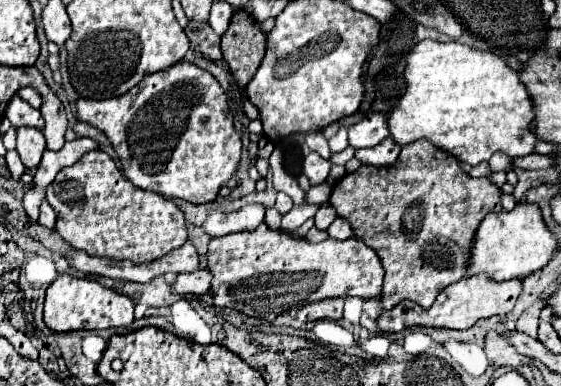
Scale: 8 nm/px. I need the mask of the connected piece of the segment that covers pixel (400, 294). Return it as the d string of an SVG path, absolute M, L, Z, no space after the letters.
M413 142L413 146L405 146L405 148L401 150L397 162L391 164L391 166L381 166L381 168L377 168L377 170L375 170L375 166L361 166L359 170L355 170L355 172L351 172L351 174L345 174L339 182L335 182L333 192L331 192L331 196L329 196L329 204L337 210L337 216L345 218L345 220L351 224L353 234L355 234L357 238L361 238L369 248L373 248L373 250L377 252L377 256L381 258L381 264L383 264L383 268L385 268L383 296L381 296L383 308L389 310L389 308L393 308L393 304L397 304L397 302L401 302L401 300L411 300L411 302L415 302L415 304L419 304L419 306L423 306L423 308L429 308L429 306L433 304L435 296L441 292L441 288L457 282L457 280L461 280L461 278L465 276L465 266L463 266L463 264L465 264L467 258L469 258L469 240L473 240L473 234L475 234L479 222L485 218L485 214L489 214L489 212L499 212L499 210L501 210L499 194L501 194L501 192L499 192L499 188L497 188L493 182L489 182L487 178L473 178L473 176L469 176L467 172L461 170L459 162L453 160L453 158L449 158L443 150L437 150L435 146L429 146L429 142Z

